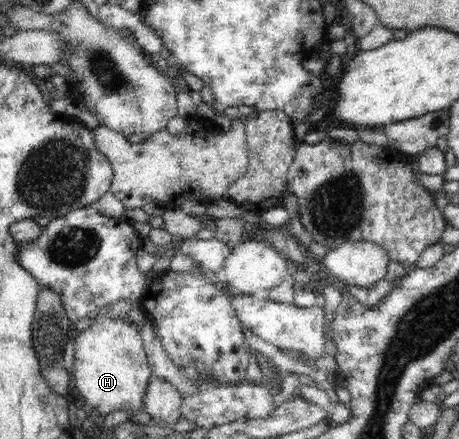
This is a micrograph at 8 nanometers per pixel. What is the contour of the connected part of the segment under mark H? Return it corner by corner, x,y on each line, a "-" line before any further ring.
102,312
95,315
94,323
73,336
74,372
71,379
85,407
96,417
105,417
117,410
139,411
144,403
152,371
144,352
140,327
123,317
117,320

